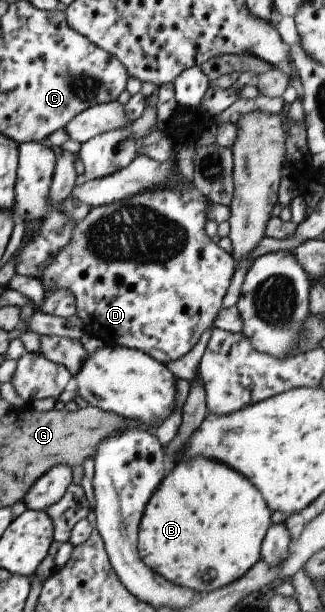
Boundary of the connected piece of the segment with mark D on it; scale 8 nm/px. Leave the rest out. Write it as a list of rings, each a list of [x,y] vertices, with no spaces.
[[[175,165],[175,180],[177,183],[172,186],[172,182],[165,182],[160,190],[145,190],[144,193],[136,194],[128,199],[112,202],[103,206],[94,206],[88,211],[86,216],[76,221],[74,229],[71,231],[69,242],[57,252],[52,262],[41,271],[41,281],[43,291],[68,290],[75,297],[75,315],[82,321],[85,330],[96,333],[107,345],[124,346],[134,348],[147,353],[153,360],[161,364],[182,357],[189,352],[199,340],[202,332],[206,328],[212,329],[212,323],[221,307],[221,299],[224,297],[227,287],[230,285],[234,270],[235,261],[226,251],[222,250],[216,243],[212,243],[204,231],[206,219],[205,209],[208,201],[187,179],[184,179]]]

